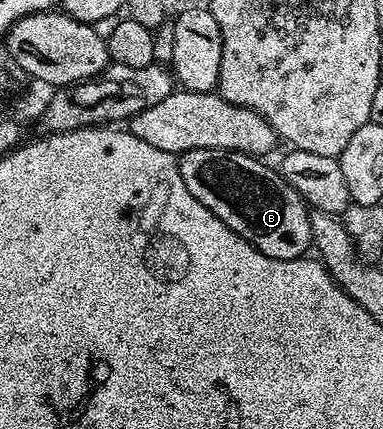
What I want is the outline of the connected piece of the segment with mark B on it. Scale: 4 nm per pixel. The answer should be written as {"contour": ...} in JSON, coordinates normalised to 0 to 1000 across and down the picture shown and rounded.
{"contour":[[[514,345],[512,350],[486,350],[480,359],[465,361],[467,399],[473,420],[483,420],[483,438],[567,503],[619,550],[650,559],[661,578],[671,578],[692,597],[721,601],[723,606],[765,606],[789,601],[815,580],[812,559],[812,490],[791,459],[770,445],[726,394],[705,396],[695,387],[695,375],[653,359],[624,359],[614,350],[548,350],[546,345]]]}

